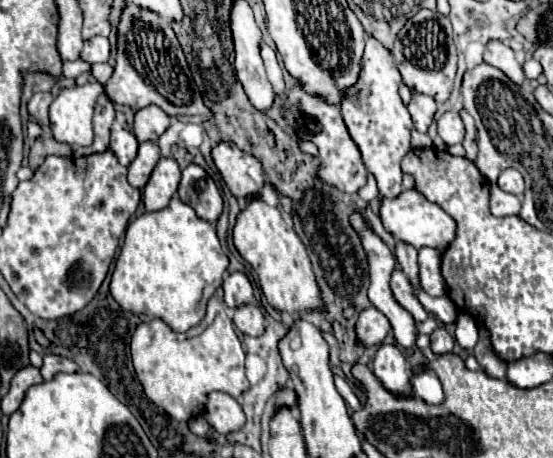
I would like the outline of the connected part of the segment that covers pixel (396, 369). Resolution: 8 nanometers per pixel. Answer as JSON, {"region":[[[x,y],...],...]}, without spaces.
{"region":[[[378,346],[374,358],[374,376],[382,382],[382,386],[398,398],[410,398],[414,394],[410,382],[410,368],[406,358],[398,346]]]}

